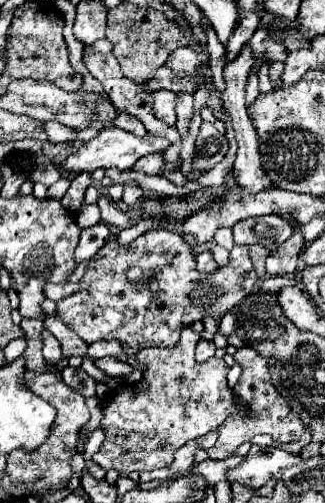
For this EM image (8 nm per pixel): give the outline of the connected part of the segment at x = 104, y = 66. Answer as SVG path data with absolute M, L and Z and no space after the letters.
M84 50L84 52L82 52L82 62L84 62L84 66L88 68L88 72L104 86L104 90L106 90L108 96L112 98L112 104L116 104L116 110L122 110L122 112L128 112L128 114L136 116L136 118L146 126L146 130L148 130L150 134L154 134L154 136L164 136L164 138L168 138L168 140L172 142L170 148L164 150L164 160L168 160L168 162L180 160L180 134L178 134L178 130L176 130L174 126L166 126L164 122L156 120L156 116L154 116L154 112L152 112L152 94L150 94L148 90L144 90L144 86L140 86L140 84L124 78L124 74L122 74L122 70L120 70L118 60L114 58L114 54L102 54L102 52Z

